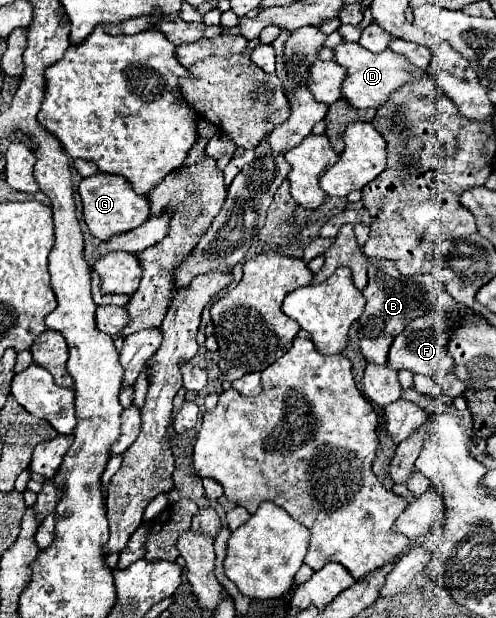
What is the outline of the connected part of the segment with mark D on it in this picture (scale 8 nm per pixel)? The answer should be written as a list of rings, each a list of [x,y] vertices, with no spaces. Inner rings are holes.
[[[356,42],[340,44],[334,50],[336,50],[334,60],[348,70],[348,78],[342,84],[342,94],[344,94],[346,100],[350,100],[350,104],[354,108],[380,108],[380,104],[388,102],[388,98],[390,98],[390,94],[394,90],[400,90],[404,84],[414,82],[414,80],[418,80],[418,78],[422,78],[426,74],[426,70],[404,62],[402,56],[396,56],[390,50],[372,54],[372,52],[364,50],[364,46],[360,46]]]

